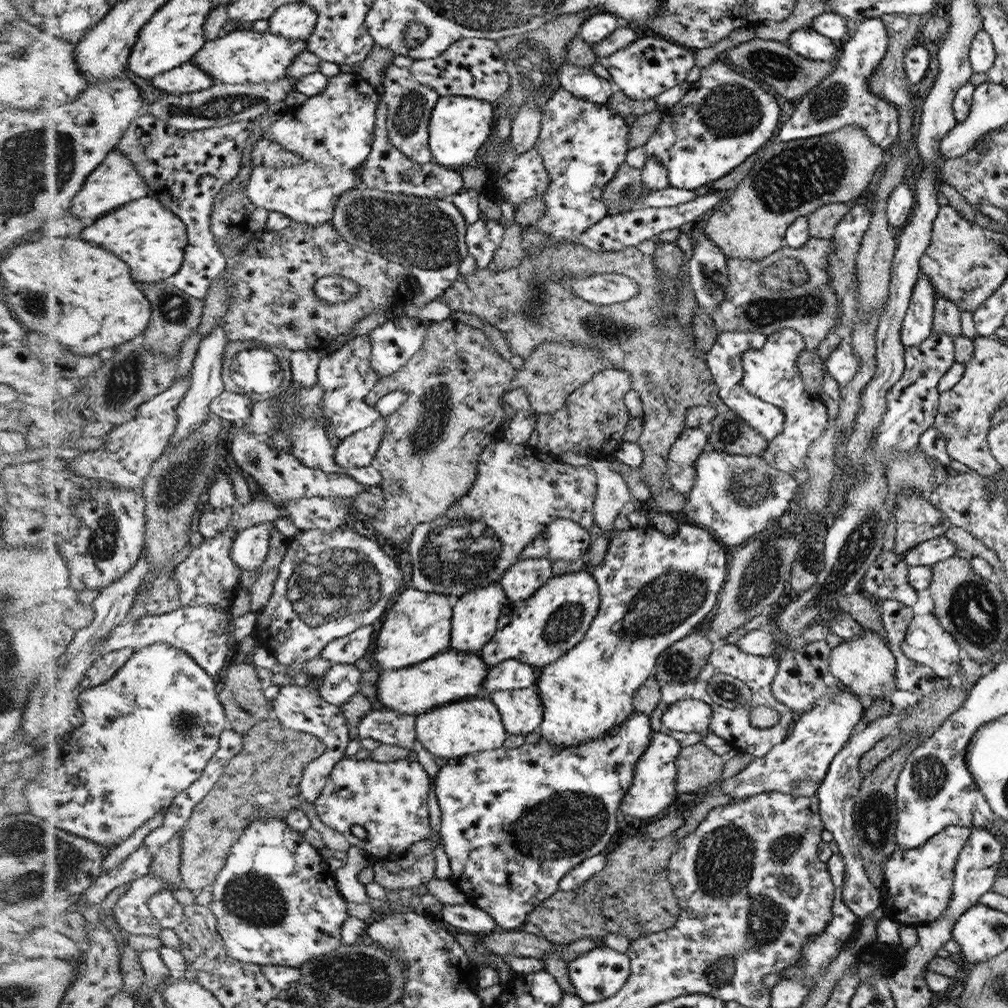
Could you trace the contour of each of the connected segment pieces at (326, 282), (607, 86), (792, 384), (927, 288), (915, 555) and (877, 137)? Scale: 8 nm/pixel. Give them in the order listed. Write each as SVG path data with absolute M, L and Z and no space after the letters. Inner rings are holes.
M322 276L314 282L314 293L324 304L334 305L354 299L358 294L359 286L353 280L344 276Z
M564 64L558 70L558 81L562 89L571 95L586 99L592 103L608 104L610 96L616 91L614 85L586 67Z
M780 329L768 336L762 349L749 350L741 357L744 367L742 382L745 389L750 394L758 394L758 398L766 398L766 402L774 402L774 405L786 410L786 430L782 429L782 432L768 443L761 457L768 459L778 470L792 475L794 470L806 468L805 458L809 448L829 424L826 406L806 390L805 382L796 366L797 356L803 350L805 342L797 330Z
M920 272L901 330L904 353L924 342L933 333L934 304L935 294L930 279Z
M943 535L922 542L916 549L912 549L909 553L904 553L900 557L908 567L932 566L953 557L956 552L958 552L956 546Z
M880 17L859 23L854 35L840 43L839 59L819 87L794 101L794 113L778 130L777 142L819 137L854 125L866 131L878 146L890 150L899 136L898 110L888 102L871 94L868 78L881 64L888 48L888 32Z

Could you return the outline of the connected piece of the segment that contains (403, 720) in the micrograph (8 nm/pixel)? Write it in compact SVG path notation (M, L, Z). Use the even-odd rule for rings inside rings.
M376 705L358 723L359 738L373 738L412 750L415 740L415 717Z

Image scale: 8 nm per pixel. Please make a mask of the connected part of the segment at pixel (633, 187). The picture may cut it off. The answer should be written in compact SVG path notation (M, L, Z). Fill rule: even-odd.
M622 164L616 176L604 186L602 200L607 206L609 215L623 214L635 208L637 198L640 198L648 188L642 178L642 169L630 168Z

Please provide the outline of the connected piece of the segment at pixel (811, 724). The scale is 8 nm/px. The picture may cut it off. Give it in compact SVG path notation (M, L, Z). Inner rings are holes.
M839 685L839 694L819 698L810 712L800 715L792 724L792 730L780 744L773 746L764 756L753 758L736 777L724 782L721 793L728 794L736 801L765 792L786 793L797 797L818 794L833 758L845 748L861 726L866 710L862 703L862 698L852 690Z

